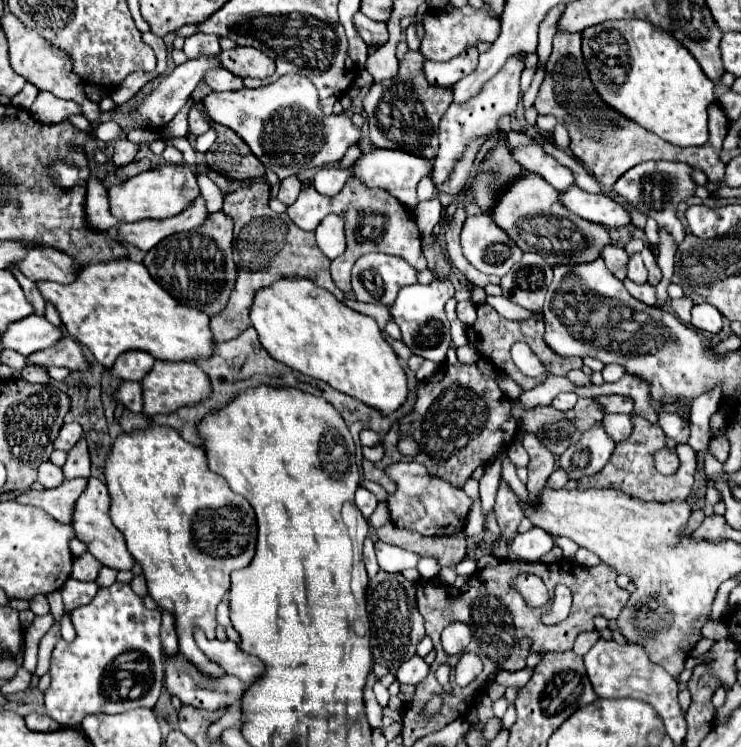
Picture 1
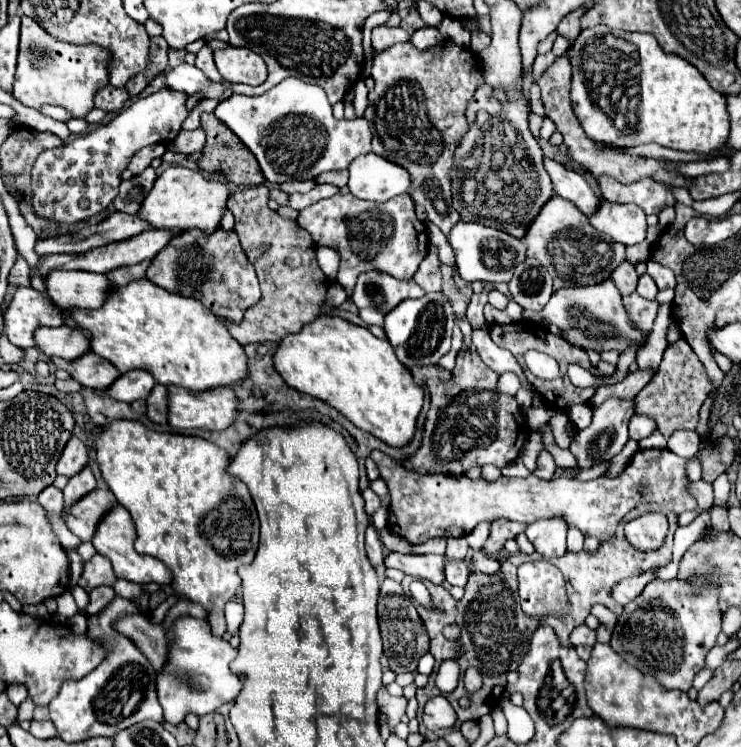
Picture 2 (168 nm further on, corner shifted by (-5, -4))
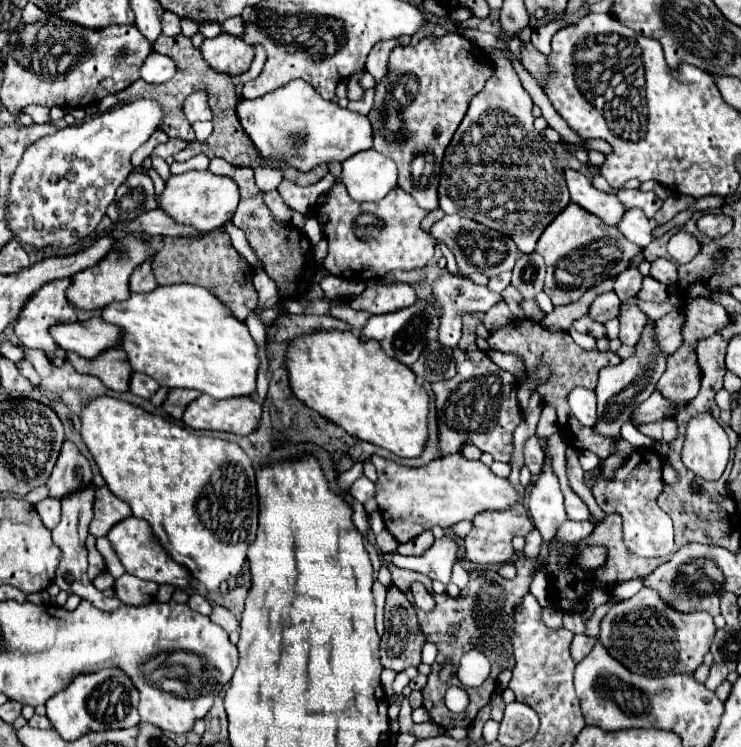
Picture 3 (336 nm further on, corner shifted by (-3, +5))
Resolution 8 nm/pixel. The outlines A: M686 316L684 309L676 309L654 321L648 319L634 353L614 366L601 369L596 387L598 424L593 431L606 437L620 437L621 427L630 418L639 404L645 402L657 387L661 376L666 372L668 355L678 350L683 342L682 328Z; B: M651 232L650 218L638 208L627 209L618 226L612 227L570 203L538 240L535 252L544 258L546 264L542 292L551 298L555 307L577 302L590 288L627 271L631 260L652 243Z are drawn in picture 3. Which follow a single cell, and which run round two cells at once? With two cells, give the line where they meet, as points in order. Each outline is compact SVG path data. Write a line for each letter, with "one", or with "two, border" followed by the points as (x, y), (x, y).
A: two, border (655, 321), (655, 343), (668, 354)
B: two, border (616, 226), (631, 242), (643, 249)

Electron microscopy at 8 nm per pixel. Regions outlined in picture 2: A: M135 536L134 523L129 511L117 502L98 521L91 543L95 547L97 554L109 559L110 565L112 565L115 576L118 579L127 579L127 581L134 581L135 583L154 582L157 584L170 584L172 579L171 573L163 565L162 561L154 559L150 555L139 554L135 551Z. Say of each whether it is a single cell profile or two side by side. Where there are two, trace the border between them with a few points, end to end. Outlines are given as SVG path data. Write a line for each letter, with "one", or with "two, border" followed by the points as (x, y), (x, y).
A: one

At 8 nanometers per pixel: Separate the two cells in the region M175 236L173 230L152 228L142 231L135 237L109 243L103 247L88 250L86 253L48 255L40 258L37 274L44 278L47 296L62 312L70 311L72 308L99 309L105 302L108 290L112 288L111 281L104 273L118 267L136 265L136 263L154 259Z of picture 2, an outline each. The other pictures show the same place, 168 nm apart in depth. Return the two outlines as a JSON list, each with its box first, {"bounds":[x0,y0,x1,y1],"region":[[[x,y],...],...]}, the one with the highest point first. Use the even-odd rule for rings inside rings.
[{"bounds":[37,228,175,278],"region":[[[152,228],[142,231],[135,237],[109,243],[103,247],[88,250],[86,253],[48,255],[45,258],[40,258],[37,274],[41,275],[41,278],[45,278],[54,269],[91,271],[99,274],[108,273],[108,271],[118,269],[118,267],[136,265],[136,263],[154,259],[157,253],[160,253],[161,249],[166,247],[175,236],[173,230]]]},{"bounds":[44,269,112,312],"region":[[[65,269],[50,271],[44,284],[47,296],[62,312],[72,308],[99,309],[112,288],[105,274]]]}]

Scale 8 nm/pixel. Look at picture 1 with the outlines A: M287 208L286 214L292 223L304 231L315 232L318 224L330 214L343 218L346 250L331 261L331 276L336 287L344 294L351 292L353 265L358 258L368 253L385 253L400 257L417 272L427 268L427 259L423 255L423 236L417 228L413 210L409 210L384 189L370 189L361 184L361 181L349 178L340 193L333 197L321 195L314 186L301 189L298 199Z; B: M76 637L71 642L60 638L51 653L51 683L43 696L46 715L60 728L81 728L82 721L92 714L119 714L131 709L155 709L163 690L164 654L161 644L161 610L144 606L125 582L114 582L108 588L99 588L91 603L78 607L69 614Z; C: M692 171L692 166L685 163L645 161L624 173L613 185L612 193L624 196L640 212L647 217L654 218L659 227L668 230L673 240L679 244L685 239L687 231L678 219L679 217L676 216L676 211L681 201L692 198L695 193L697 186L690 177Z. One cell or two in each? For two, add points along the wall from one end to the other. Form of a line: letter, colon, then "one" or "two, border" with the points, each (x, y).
A: one
B: one
C: one

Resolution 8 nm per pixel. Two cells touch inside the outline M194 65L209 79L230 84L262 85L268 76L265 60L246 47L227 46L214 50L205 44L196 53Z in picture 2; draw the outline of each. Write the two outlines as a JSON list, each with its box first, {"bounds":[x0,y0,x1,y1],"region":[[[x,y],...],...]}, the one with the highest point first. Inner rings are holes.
[{"bounds":[194,44,222,82],"region":[[[209,44],[203,45],[201,50],[196,53],[194,65],[196,65],[198,69],[201,69],[209,79],[218,82],[222,80],[221,74],[219,74],[219,70],[217,70],[217,66],[215,65],[214,49],[212,49]]]},{"bounds":[214,46,267,85],"region":[[[227,46],[214,50],[214,60],[219,74],[230,84],[262,85],[267,80],[265,60],[246,47]]]}]

